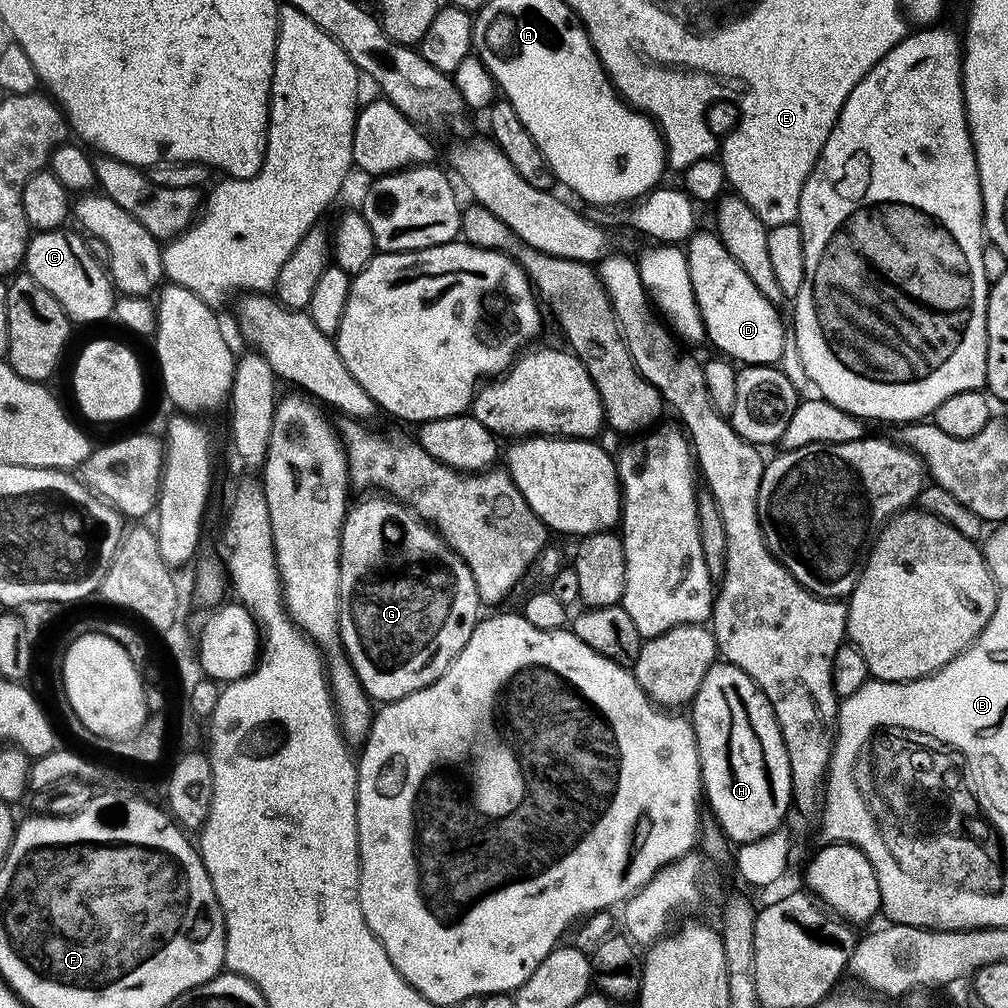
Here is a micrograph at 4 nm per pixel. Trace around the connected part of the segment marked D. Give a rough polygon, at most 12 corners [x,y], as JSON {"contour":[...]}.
{"contour":[[715,231],[687,241],[707,343],[741,365],[779,365],[777,305]]}

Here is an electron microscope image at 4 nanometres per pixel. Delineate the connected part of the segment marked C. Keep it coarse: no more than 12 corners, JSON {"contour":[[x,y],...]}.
{"contour":[[79,231],[36,232],[23,267],[69,321],[113,315],[113,283]]}

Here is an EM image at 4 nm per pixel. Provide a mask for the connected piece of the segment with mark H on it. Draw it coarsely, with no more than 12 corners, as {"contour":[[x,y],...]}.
{"contour":[[738,666],[706,670],[690,719],[733,845],[792,808],[774,710]]}

